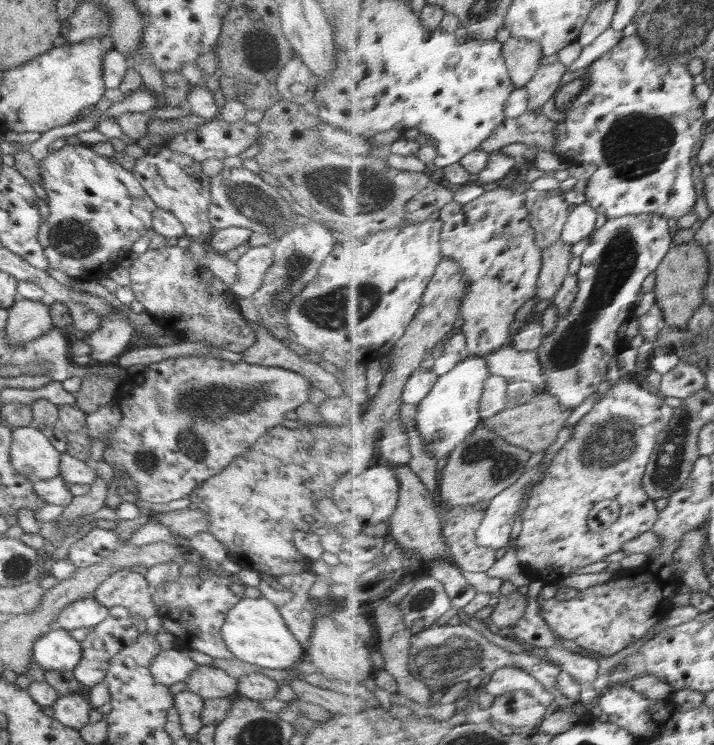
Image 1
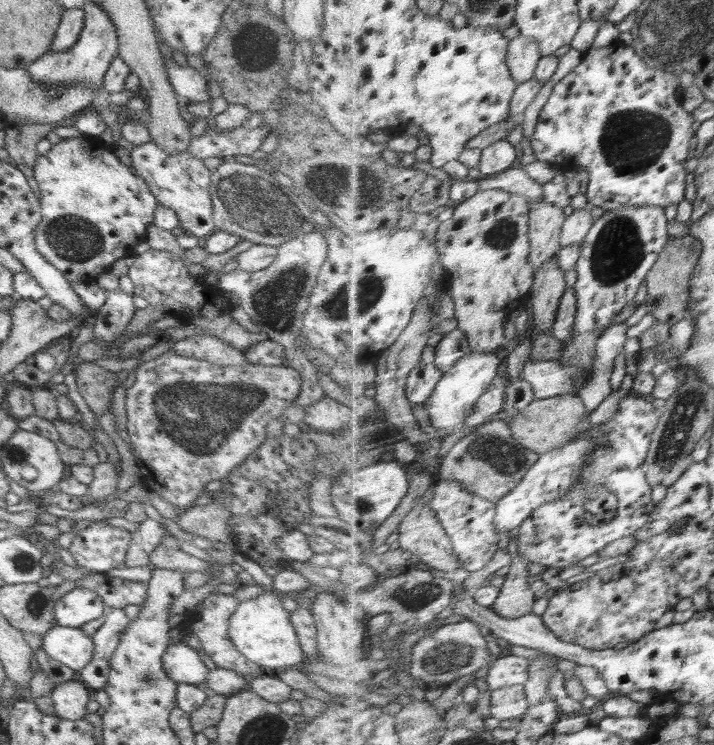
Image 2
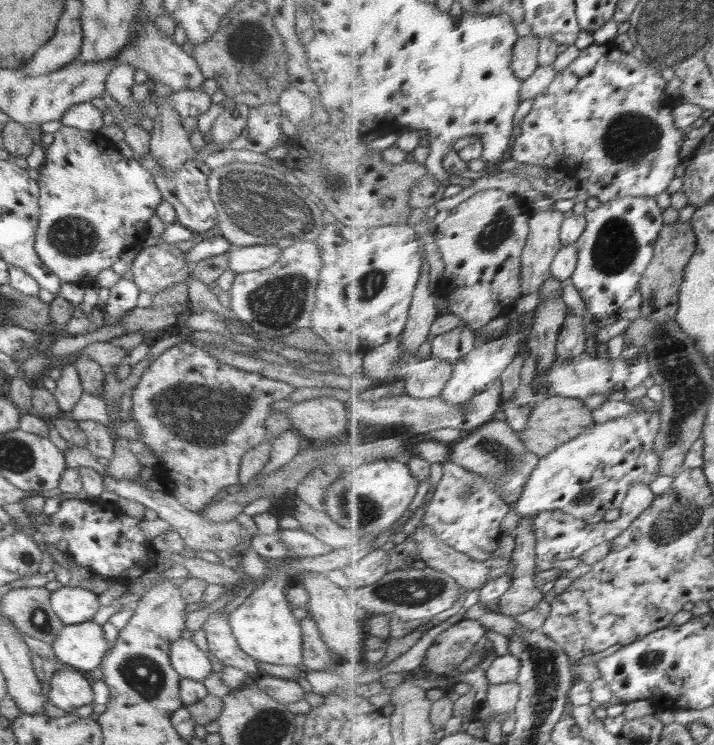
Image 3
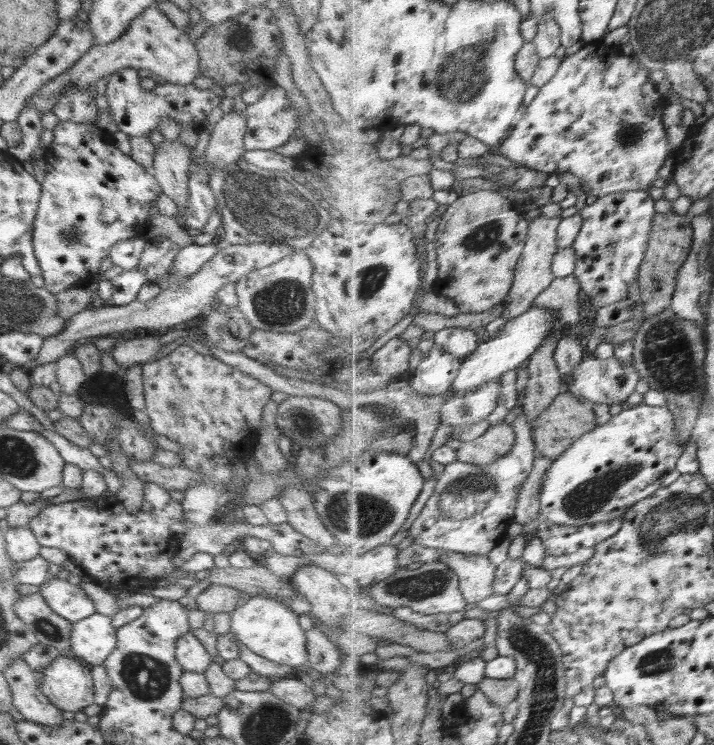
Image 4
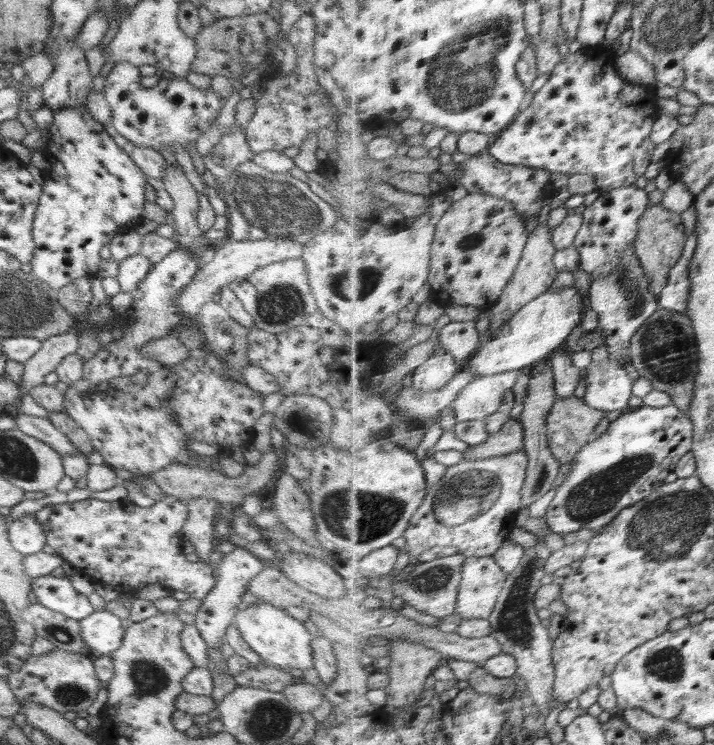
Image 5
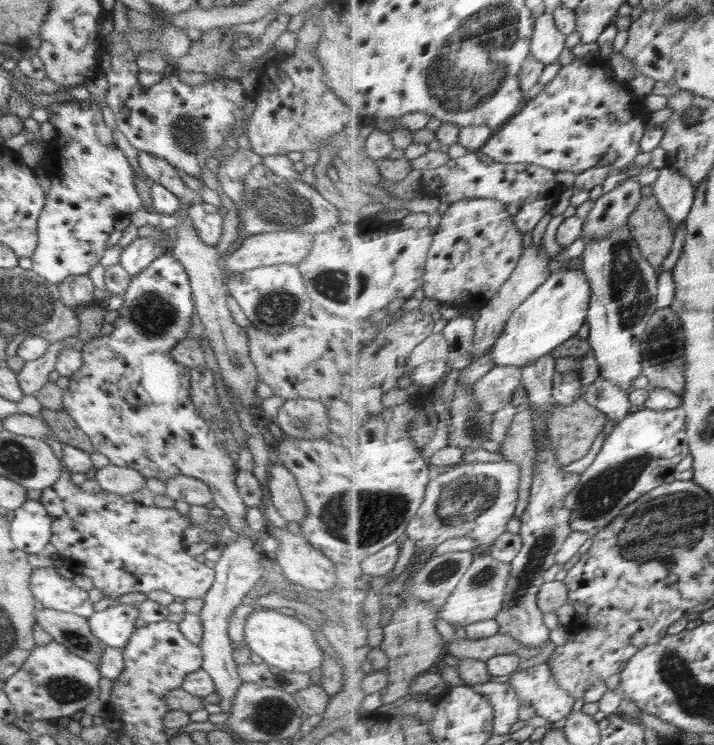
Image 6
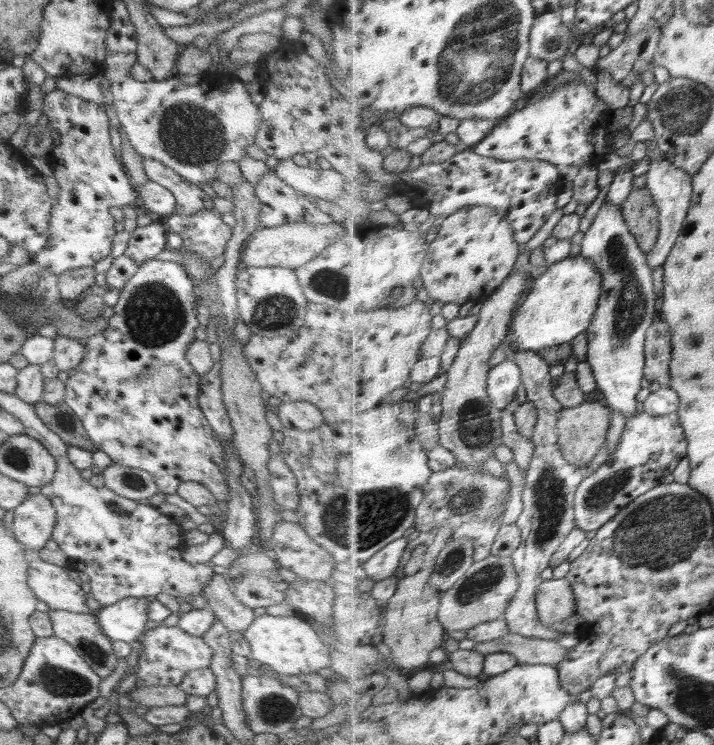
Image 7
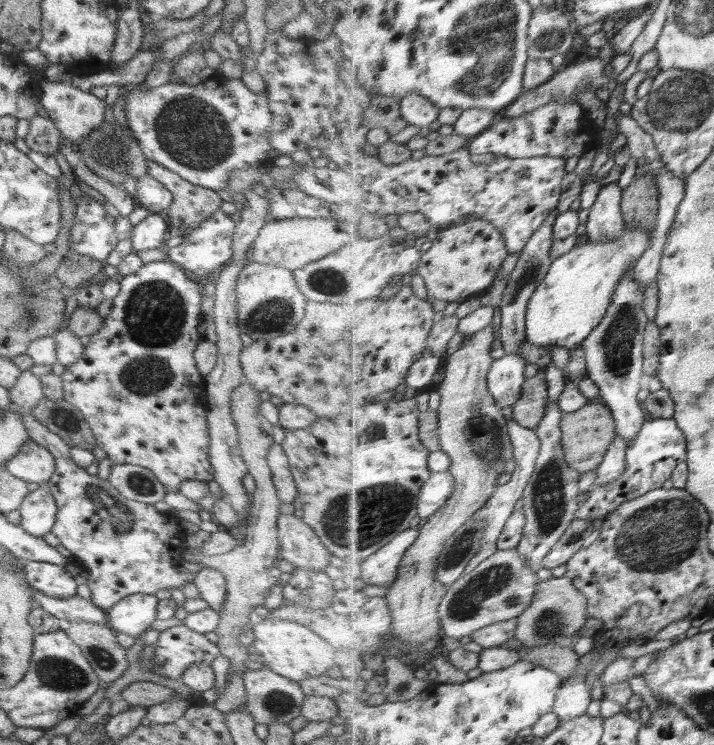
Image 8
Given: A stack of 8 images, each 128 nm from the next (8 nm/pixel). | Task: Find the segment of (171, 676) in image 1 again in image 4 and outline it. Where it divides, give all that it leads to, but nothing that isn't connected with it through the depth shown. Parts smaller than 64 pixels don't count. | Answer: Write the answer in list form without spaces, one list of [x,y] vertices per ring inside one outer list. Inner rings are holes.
[[[191,631],[176,641],[175,655],[184,671],[203,673],[212,661],[212,656]]]

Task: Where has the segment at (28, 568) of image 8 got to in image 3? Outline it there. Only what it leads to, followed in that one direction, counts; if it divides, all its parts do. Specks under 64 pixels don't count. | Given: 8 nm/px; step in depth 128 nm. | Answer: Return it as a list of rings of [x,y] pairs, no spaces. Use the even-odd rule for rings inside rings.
[[[64,586],[49,596],[52,611],[65,625],[75,625],[92,618],[100,609],[98,595],[90,589]]]

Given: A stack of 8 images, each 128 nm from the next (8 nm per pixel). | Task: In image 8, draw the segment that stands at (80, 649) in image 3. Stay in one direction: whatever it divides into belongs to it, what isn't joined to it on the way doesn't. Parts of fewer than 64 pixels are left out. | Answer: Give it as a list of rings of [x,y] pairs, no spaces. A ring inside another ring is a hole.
[[[131,594],[105,612],[107,624],[116,633],[126,633],[136,639],[157,619],[158,602],[156,595]]]

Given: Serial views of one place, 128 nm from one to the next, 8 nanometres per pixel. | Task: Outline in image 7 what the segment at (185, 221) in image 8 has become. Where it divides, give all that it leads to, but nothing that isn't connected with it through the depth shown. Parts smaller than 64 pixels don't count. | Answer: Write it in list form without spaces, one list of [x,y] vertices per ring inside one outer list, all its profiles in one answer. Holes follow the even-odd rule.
[[[143,158],[145,173],[152,182],[165,186],[174,196],[176,208],[174,214],[196,214],[201,210],[214,208],[212,199],[198,185],[188,182],[162,162],[151,158]]]

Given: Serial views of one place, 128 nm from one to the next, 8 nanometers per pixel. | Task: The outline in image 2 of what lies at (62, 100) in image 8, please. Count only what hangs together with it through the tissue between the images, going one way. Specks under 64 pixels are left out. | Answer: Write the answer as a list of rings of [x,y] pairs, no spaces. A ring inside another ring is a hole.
[[[96,136],[63,138],[53,144],[46,156],[39,157],[33,166],[38,182],[41,221],[35,230],[35,247],[68,282],[95,281],[99,274],[110,270],[112,264],[125,256],[134,256],[134,246],[146,242],[147,228],[153,223],[159,202],[148,188],[147,182],[135,172],[133,166],[124,165]]]

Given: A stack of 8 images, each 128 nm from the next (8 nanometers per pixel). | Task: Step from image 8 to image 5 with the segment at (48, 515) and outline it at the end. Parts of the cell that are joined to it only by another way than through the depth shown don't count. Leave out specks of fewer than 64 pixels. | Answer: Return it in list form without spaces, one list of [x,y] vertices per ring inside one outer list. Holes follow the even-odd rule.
[[[25,514],[20,518],[8,519],[9,539],[12,546],[23,556],[42,551],[45,534],[35,514]]]

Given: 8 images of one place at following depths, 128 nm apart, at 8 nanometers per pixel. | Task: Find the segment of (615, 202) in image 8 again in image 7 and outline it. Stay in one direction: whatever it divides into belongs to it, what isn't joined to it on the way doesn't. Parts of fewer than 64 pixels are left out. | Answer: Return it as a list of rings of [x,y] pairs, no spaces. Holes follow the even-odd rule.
[[[606,203],[601,207],[595,221],[586,233],[582,244],[582,256],[595,262],[605,278],[604,293],[601,305],[594,317],[589,335],[589,361],[594,367],[594,375],[598,381],[600,391],[606,395],[610,407],[627,416],[628,420],[638,415],[638,396],[642,393],[642,382],[645,378],[647,366],[646,344],[649,330],[654,325],[656,311],[660,312],[660,306],[656,302],[656,290],[654,290],[654,269],[648,266],[646,251],[638,242],[628,226],[623,209],[614,203]]]

